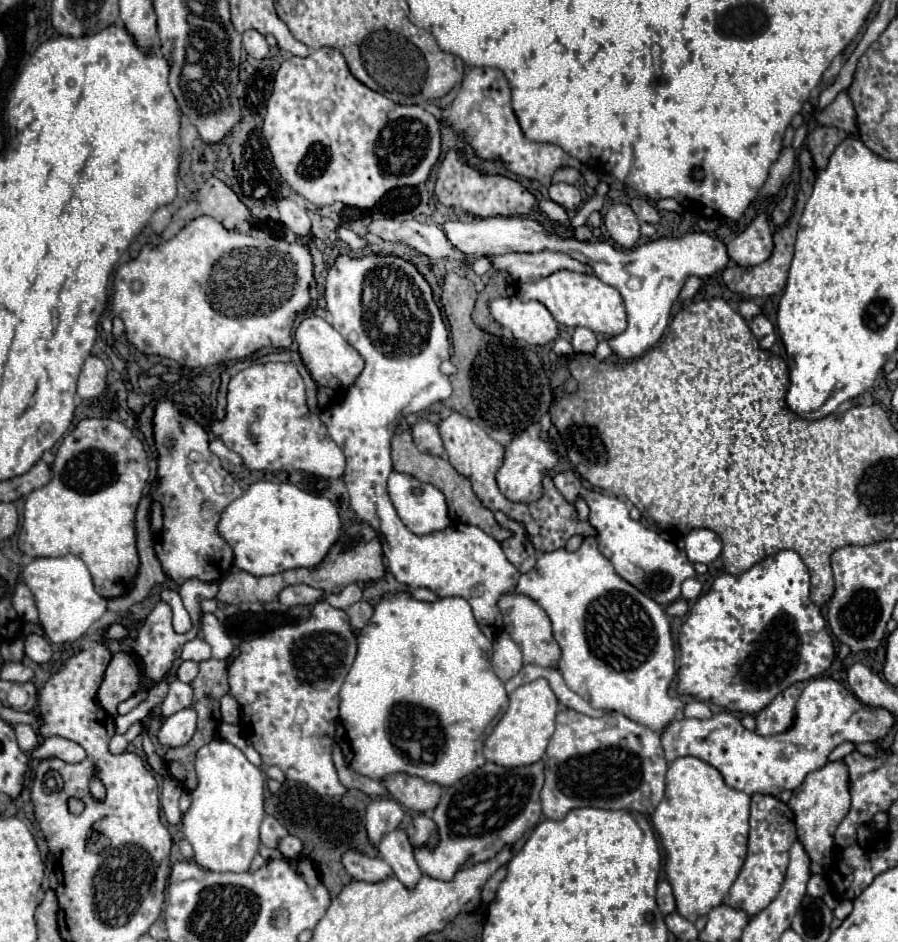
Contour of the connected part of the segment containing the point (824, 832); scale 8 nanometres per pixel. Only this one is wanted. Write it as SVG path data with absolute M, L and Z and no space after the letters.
M828 762L820 770L810 772L806 776L806 780L792 792L788 806L794 812L798 840L810 858L812 874L824 874L826 868L832 864L832 858L836 852L834 832L850 810L848 788L850 788L848 786L848 768L844 768L844 762Z

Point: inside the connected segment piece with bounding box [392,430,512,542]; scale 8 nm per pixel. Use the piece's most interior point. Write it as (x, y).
(464, 506)

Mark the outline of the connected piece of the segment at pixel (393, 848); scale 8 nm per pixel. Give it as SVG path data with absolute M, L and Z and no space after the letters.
M394 830L388 836L384 836L378 850L380 850L380 858L392 866L396 878L406 888L412 890L422 878L422 872L414 860L414 852L408 836L402 830Z

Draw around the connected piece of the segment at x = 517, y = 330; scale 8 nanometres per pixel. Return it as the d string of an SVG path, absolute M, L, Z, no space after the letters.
M494 298L488 302L492 318L510 328L516 340L524 340L534 346L550 344L558 338L558 324L548 308L538 300L522 302L512 298Z

